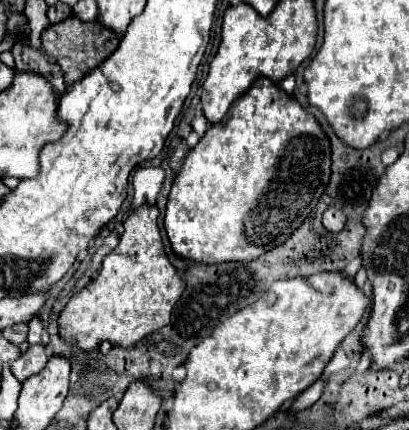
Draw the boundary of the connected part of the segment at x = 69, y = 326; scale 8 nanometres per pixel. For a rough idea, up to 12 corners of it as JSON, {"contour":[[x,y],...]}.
{"contour":[[144,203],[60,333],[84,351],[132,347],[184,289]]}

